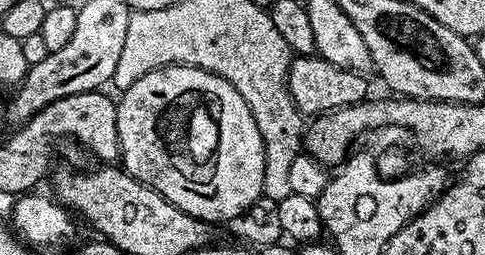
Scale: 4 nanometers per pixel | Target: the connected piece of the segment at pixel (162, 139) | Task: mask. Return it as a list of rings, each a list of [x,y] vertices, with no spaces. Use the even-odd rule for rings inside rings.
[[[174,65],[172,67],[156,67],[151,73],[139,77],[139,81],[135,81],[135,85],[124,88],[120,95],[116,100],[117,128],[119,129],[119,145],[121,146],[119,163],[131,178],[147,184],[152,191],[157,191],[167,201],[171,201],[171,205],[183,209],[183,213],[201,219],[204,223],[214,225],[228,224],[231,219],[239,217],[262,198],[263,169],[265,168],[263,137],[259,137],[259,125],[255,125],[255,117],[251,113],[247,101],[243,101],[243,97],[239,97],[235,85],[231,85],[226,79],[215,73],[204,71],[198,67]]]

